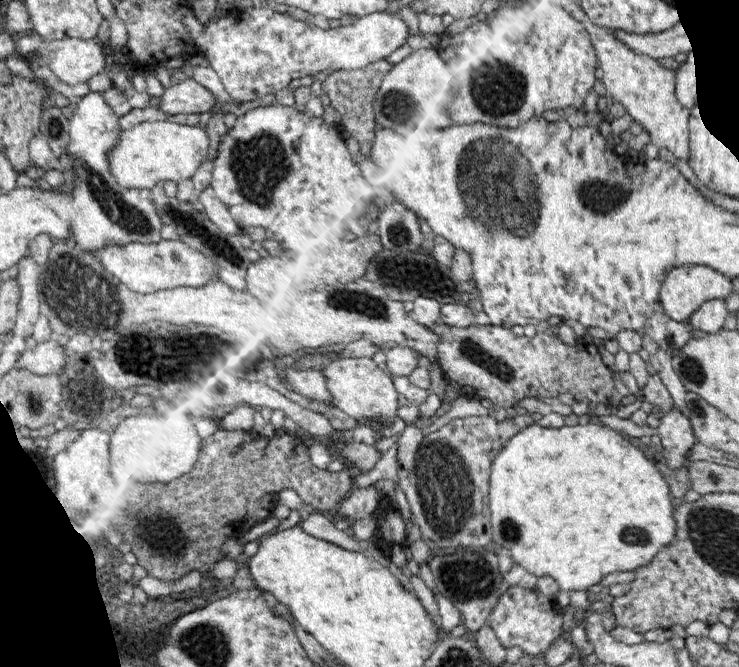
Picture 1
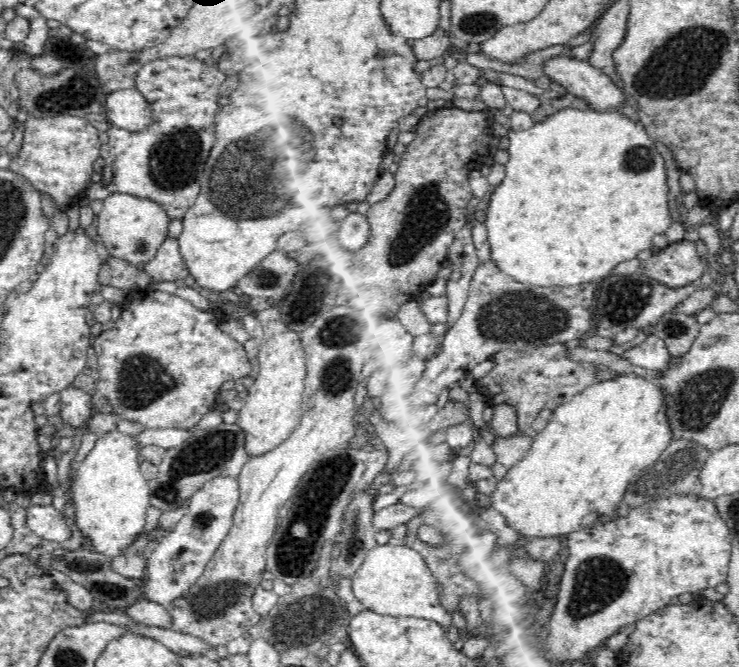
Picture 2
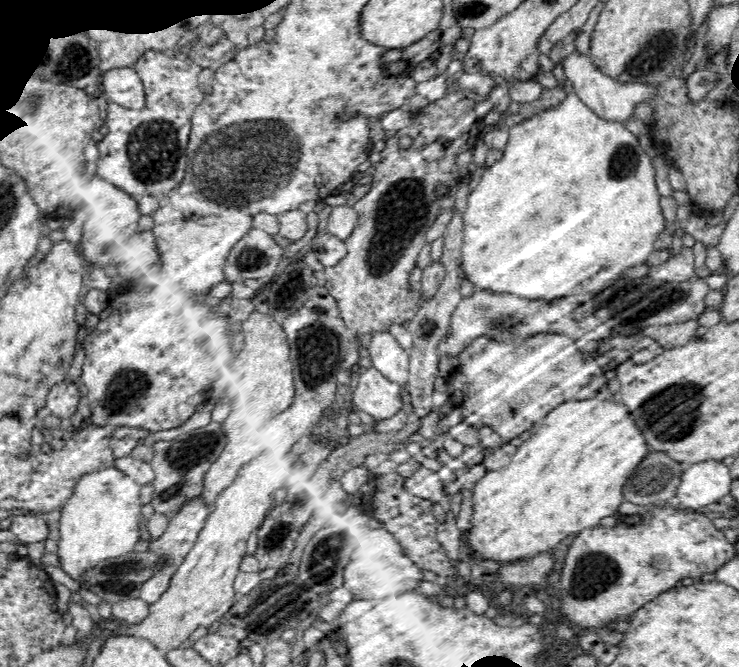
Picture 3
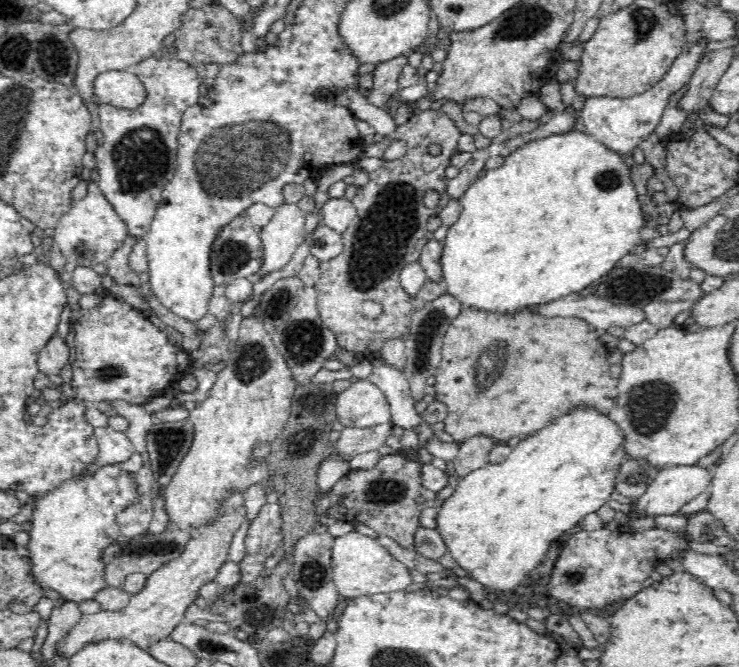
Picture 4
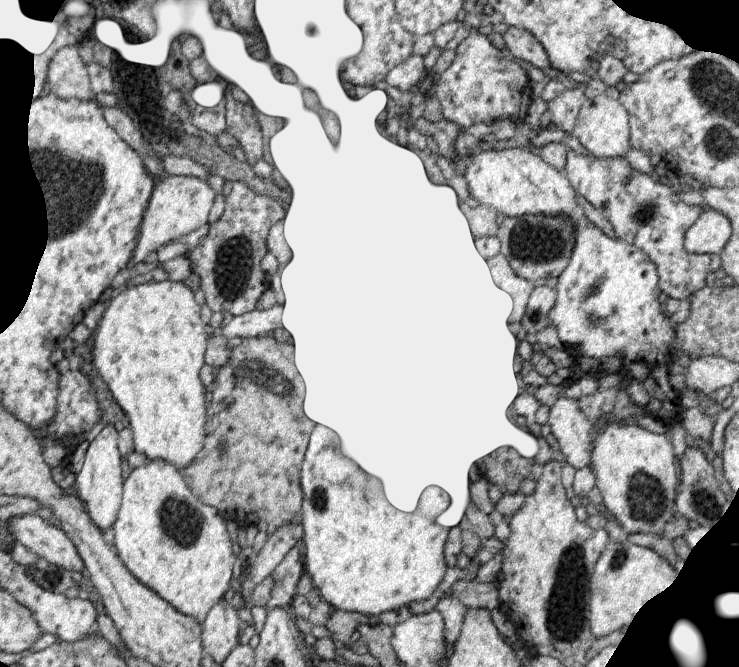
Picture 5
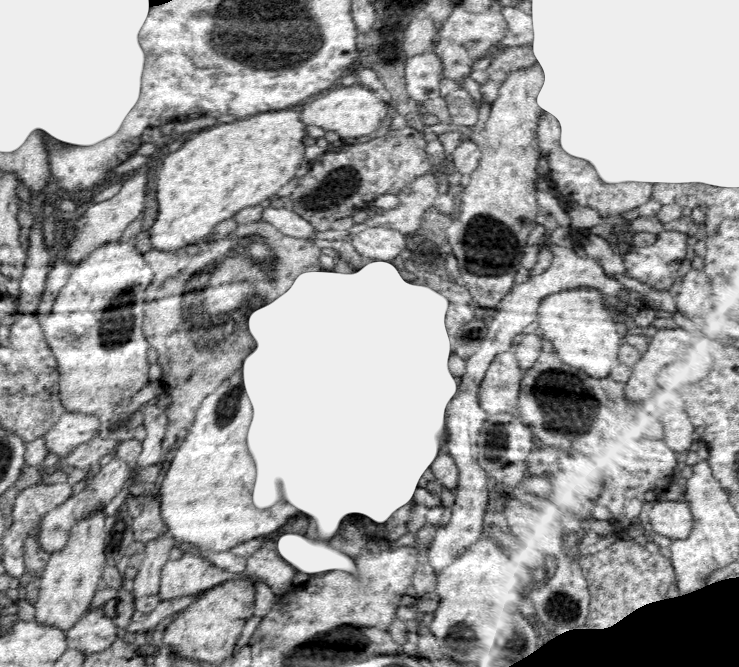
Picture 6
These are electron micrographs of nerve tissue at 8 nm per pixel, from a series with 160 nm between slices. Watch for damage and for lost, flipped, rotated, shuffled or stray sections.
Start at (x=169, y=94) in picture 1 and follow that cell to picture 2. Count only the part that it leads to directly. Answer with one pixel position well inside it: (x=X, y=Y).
(x=77, y=408)

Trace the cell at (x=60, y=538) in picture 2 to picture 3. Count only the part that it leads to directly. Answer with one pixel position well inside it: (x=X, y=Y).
(x=27, y=529)

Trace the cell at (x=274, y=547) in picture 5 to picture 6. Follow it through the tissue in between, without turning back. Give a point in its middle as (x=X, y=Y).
(x=86, y=453)

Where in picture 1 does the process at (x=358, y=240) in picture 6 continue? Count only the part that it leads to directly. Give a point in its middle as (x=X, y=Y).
(x=363, y=389)

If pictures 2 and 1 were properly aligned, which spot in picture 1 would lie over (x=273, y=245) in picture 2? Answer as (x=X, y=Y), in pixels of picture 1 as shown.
(x=436, y=216)

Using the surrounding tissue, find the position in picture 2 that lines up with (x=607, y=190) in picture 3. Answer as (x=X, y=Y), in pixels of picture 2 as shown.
(x=602, y=189)

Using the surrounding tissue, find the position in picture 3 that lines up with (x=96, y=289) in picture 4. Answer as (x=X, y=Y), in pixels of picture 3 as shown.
(x=98, y=297)

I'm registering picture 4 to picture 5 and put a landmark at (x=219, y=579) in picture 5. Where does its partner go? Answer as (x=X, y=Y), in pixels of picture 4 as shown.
(x=659, y=341)

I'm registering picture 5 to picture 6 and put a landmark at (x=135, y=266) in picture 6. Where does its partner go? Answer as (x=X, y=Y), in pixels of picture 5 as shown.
(x=166, y=451)

